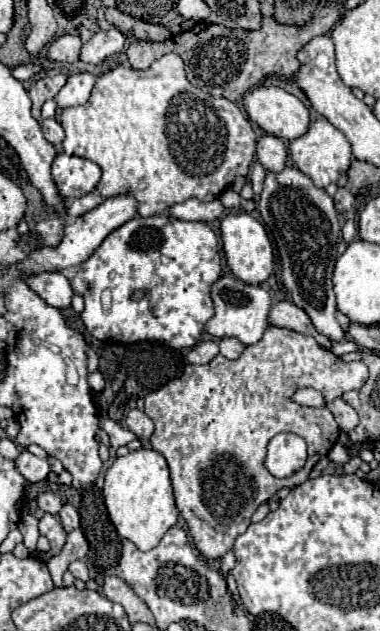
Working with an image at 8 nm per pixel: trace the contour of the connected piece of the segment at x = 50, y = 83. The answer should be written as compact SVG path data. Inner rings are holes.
M54 75L54 77L44 77L38 79L32 87L30 87L30 99L32 99L32 115L40 121L40 109L44 105L44 101L54 99L58 95L58 91L64 87L66 83L66 75Z

